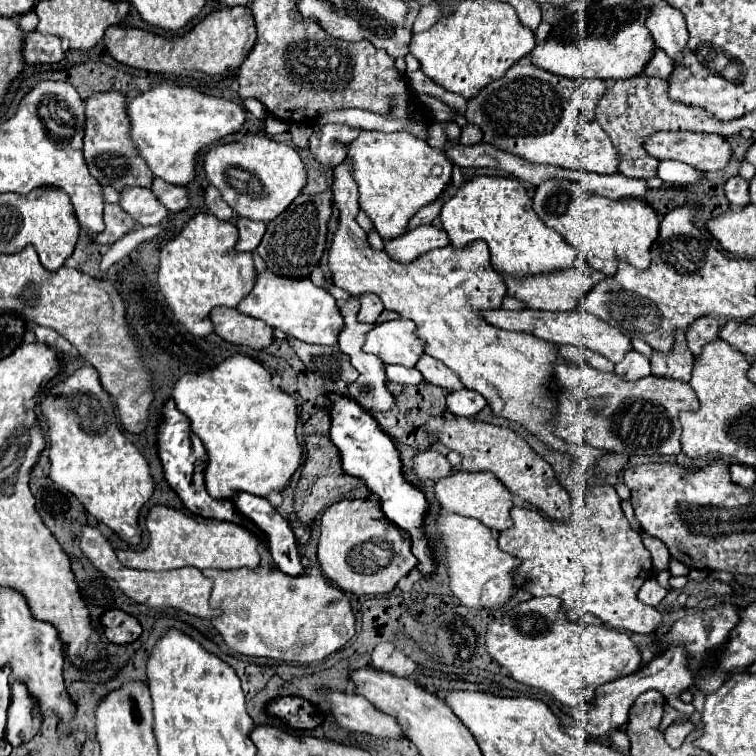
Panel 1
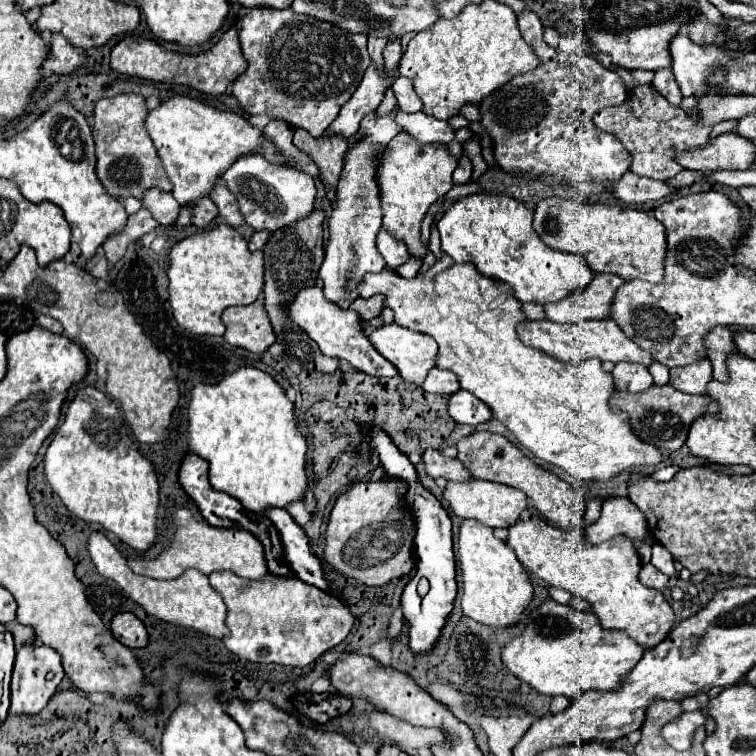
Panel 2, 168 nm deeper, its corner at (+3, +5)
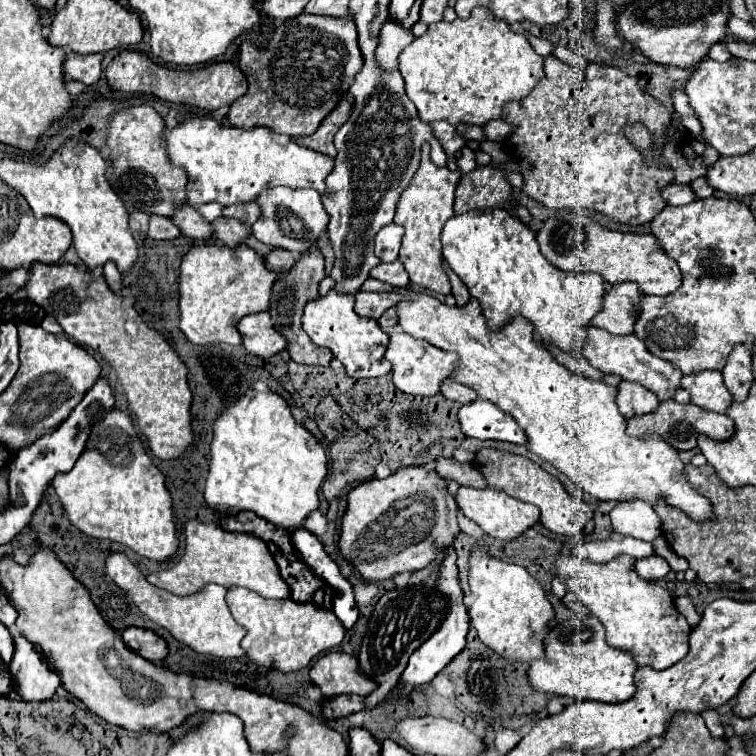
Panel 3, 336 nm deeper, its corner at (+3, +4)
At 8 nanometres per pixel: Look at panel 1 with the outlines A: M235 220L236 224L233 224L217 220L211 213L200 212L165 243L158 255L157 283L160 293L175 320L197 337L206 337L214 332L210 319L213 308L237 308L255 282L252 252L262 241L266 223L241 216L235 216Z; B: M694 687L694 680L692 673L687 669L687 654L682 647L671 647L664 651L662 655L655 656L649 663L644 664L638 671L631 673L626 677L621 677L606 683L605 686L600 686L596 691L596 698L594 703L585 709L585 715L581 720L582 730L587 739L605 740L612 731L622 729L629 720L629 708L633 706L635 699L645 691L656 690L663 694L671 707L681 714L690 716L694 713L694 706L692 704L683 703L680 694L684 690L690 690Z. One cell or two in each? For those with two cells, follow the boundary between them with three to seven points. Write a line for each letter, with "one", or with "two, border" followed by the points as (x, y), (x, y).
A: two, border (236, 224), (237, 237), (233, 245), (238, 250), (251, 252)
B: one

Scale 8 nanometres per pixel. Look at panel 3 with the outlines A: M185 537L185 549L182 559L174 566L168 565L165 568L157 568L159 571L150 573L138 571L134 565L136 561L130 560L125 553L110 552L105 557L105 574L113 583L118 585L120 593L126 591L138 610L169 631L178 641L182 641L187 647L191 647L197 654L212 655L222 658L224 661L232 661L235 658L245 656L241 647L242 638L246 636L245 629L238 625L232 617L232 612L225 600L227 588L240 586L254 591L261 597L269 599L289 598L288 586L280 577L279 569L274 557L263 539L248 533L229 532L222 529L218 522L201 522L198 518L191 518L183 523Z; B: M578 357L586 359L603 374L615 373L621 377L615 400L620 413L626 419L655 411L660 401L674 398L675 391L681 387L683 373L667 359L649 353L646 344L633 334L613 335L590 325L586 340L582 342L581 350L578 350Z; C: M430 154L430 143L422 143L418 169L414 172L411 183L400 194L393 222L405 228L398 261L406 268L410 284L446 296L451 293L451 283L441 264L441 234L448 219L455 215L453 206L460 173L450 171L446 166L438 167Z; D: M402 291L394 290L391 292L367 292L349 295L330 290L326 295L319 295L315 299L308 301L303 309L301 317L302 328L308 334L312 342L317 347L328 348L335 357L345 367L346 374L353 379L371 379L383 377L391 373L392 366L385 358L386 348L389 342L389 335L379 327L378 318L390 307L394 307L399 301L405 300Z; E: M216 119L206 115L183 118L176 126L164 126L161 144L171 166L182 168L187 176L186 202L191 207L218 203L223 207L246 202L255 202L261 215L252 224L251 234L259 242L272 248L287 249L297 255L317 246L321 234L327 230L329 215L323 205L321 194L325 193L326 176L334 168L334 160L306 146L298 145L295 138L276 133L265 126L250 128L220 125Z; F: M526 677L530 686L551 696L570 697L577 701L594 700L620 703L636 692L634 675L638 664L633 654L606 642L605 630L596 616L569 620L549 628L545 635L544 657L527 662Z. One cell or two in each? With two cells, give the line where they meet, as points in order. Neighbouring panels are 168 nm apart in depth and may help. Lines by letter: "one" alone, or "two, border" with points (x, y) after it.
A: two, border (145, 573), (144, 577), (148, 581), (179, 595), (192, 593), (207, 582), (227, 587)
B: two, border (622, 379), (634, 381), (645, 386), (656, 395), (659, 401)
C: one
D: two, border (353, 295), (353, 310), (359, 315), (371, 316), (377, 320)
E: two, border (320, 194), (311, 187), (295, 189), (276, 185), (264, 189), (255, 201)
F: one

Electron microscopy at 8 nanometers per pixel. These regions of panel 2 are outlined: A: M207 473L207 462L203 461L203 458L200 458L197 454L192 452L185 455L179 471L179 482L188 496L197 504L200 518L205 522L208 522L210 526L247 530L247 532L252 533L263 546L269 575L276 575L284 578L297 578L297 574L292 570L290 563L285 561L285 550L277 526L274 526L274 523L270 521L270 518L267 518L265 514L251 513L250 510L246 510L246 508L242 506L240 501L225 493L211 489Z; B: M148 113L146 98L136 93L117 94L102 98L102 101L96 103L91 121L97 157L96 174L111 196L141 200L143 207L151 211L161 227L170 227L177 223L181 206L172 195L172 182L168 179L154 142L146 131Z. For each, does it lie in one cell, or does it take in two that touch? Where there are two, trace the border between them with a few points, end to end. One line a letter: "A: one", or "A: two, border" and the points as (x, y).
A: one
B: two, border (171, 191), (154, 187), (144, 194), (141, 201)

